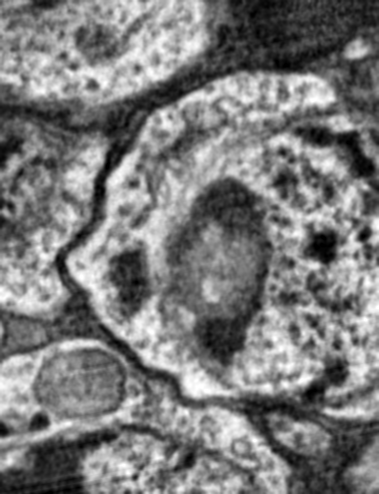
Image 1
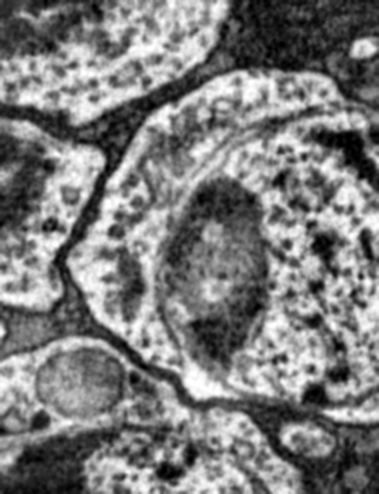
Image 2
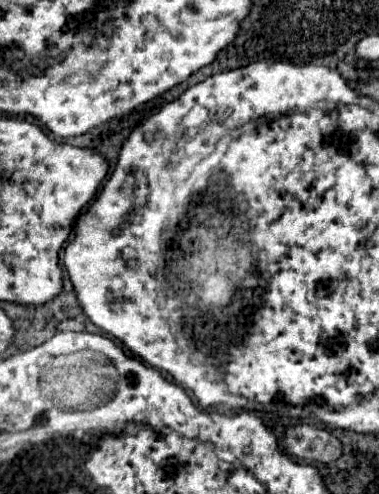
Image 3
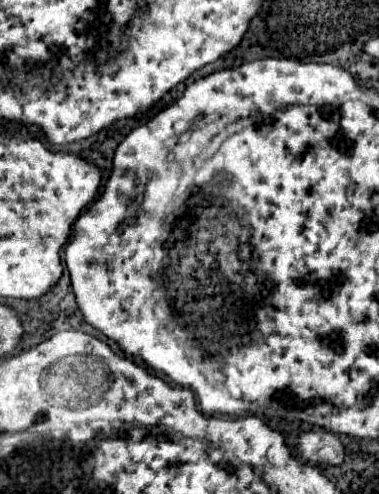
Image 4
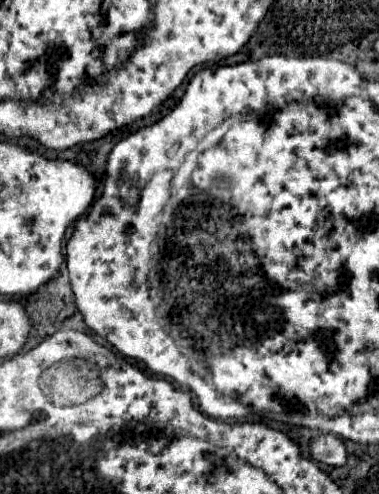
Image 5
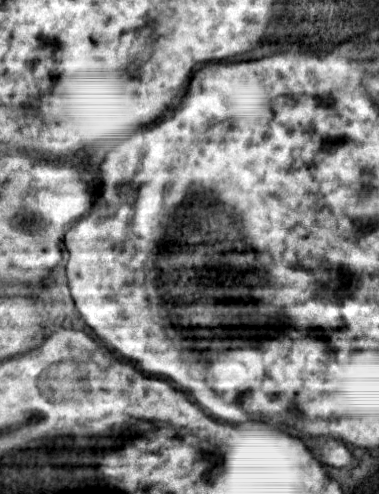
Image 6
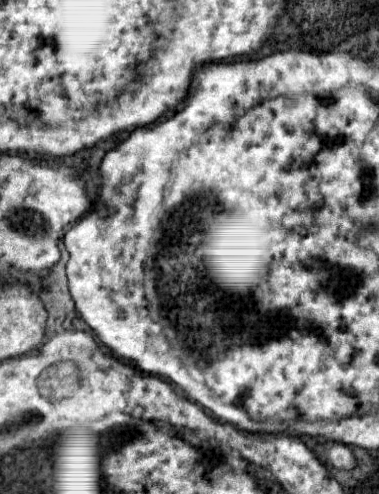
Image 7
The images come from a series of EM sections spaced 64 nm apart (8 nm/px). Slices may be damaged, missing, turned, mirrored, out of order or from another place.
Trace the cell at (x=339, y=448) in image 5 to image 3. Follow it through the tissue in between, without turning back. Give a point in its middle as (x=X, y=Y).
(x=306, y=441)

